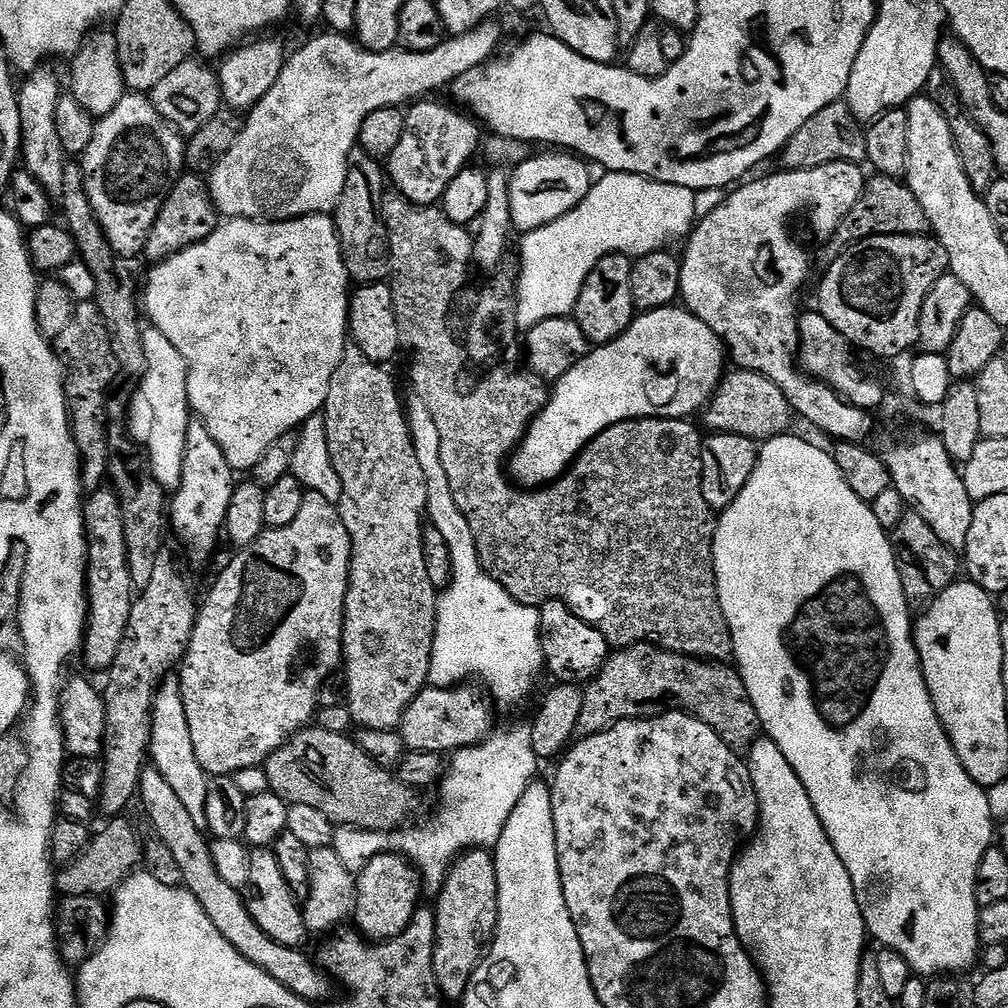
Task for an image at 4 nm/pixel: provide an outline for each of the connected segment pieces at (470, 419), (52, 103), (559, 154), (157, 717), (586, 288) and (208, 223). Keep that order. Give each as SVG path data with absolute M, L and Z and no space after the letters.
M391 194L378 204L378 215L383 221L388 237L388 251L392 259L392 273L390 283L392 297L394 298L394 314L398 318L398 334L400 335L400 347L406 353L412 363L412 389L411 391L422 402L426 402L434 422L438 426L438 434L442 437L442 468L446 470L446 478L450 478L450 490L454 494L454 502L458 510L470 522L470 530L474 534L474 542L478 550L480 565L487 568L489 574L508 591L518 602L539 606L548 600L560 600L568 605L572 612L582 618L590 626L594 626L608 639L613 649L630 648L633 644L655 644L657 648L664 648L668 652L680 652L683 656L696 656L700 660L713 662L728 662L733 659L732 635L730 626L722 614L722 606L716 589L716 571L712 565L712 543L716 533L717 513L702 498L702 462L700 461L700 449L702 436L696 433L696 428L687 419L664 420L660 416L646 416L639 420L623 420L614 426L610 426L602 434L584 447L583 452L568 465L568 471L564 475L545 484L543 488L525 490L517 486L510 479L510 472L506 465L509 463L510 454L520 446L524 434L528 430L533 418L547 406L550 388L540 377L535 376L531 370L524 372L520 368L491 369L489 376L484 376L472 392L463 392L460 389L460 375L466 369L466 353L461 337L456 337L452 329L452 307L456 304L456 295L464 288L468 280L468 271L473 271L472 248L474 236L463 224L450 222L446 214L439 207L423 208L417 204L411 204L408 199L399 194Z
M44 71L25 75L24 85L21 83L18 88L16 101L20 115L19 159L22 161L23 171L34 174L34 178L38 178L38 186L42 186L48 196L58 198L62 194L62 174L66 172L70 157L58 138L58 121L54 119L62 95L60 80L54 73Z
M548 150L545 156L529 155L527 160L515 165L509 182L510 212L512 214L512 227L521 233L533 232L574 210L586 198L586 194L592 188L594 176L588 173L589 165L581 157L569 154L564 150Z
M169 674L163 677L160 687L156 689L148 755L151 767L156 768L162 778L166 778L166 782L174 789L174 795L186 806L190 818L194 818L194 823L199 828L207 829L206 786L210 777L202 770L194 755L194 742L190 738L190 722L186 722L186 706L182 702L179 675Z
M611 252L610 255L598 262L598 266L594 266L594 270L588 275L582 286L582 294L578 294L574 319L578 322L578 326L582 328L582 334L586 334L586 338L593 345L599 346L608 344L611 340L616 340L630 327L637 315L638 309L634 306L634 294L630 294L632 265L633 261L629 257L622 255L620 252Z
M185 174L170 190L144 247L152 262L159 262L210 238L218 223L218 213L208 192L208 181L200 174Z

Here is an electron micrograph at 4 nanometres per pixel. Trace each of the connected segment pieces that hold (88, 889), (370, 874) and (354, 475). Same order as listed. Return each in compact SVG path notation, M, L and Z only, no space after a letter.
M112 818L107 821L104 832L91 837L87 850L74 863L63 865L55 875L56 889L63 896L107 897L115 893L120 883L137 871L142 864L142 844L136 840L136 832L132 824L125 818Z
M383 852L356 876L355 927L369 941L393 940L410 926L416 909L421 907L420 892L422 881L416 867L395 852Z
M356 343L345 344L342 362L338 362L334 378L330 378L330 394L326 394L322 415L332 468L342 482L340 517L352 539L352 565L344 603L342 676L346 681L346 705L357 727L395 731L410 702L428 684L438 590L426 575L422 554L428 510L426 474L422 474L418 454L414 454L405 401L402 396L400 400L396 380L388 371L385 365L366 358Z

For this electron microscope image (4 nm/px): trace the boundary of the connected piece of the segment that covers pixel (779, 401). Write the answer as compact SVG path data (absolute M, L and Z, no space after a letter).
M732 370L720 381L720 389L708 401L702 419L709 433L738 434L742 438L763 442L785 435L791 429L788 427L794 421L794 413L786 394L782 394L782 390L774 386L770 378L753 372Z

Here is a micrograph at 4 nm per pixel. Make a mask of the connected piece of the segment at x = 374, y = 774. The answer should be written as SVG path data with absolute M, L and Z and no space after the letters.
M317 726L306 727L290 737L270 759L264 761L262 767L269 789L278 794L278 798L289 805L305 805L320 810L333 826L361 828L363 832L394 832L407 825L411 821L408 819L420 808L417 789L407 788L383 764L366 754L366 750L362 750L362 746L348 734L330 733Z

